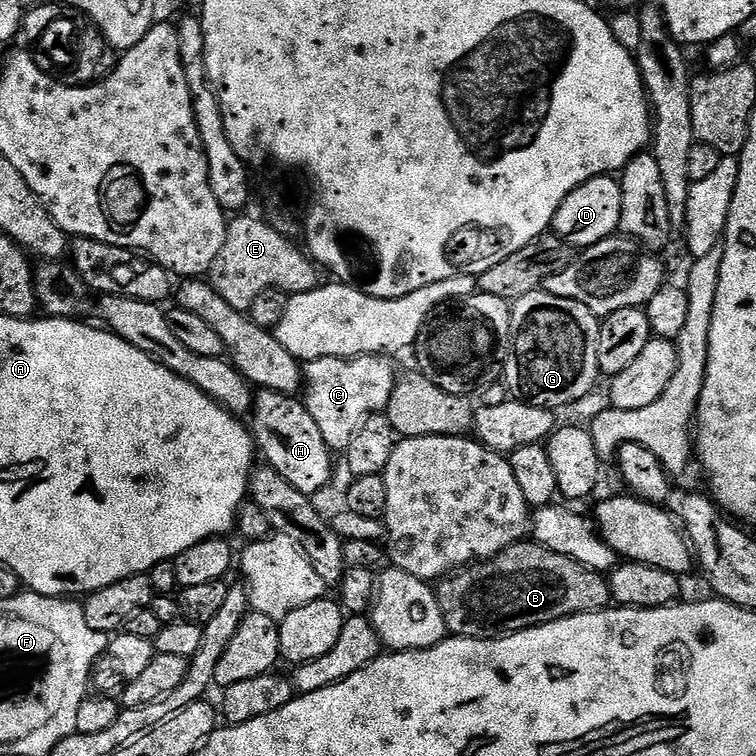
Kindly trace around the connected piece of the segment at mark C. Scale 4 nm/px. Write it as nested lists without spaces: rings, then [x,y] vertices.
[[[387,355],[360,356],[357,358],[338,359],[322,358],[309,361],[304,368],[304,401],[310,410],[311,417],[317,422],[328,446],[334,452],[344,452],[360,429],[362,421],[369,416],[383,413],[389,404],[390,394],[396,385],[398,374],[394,372],[394,364]]]

